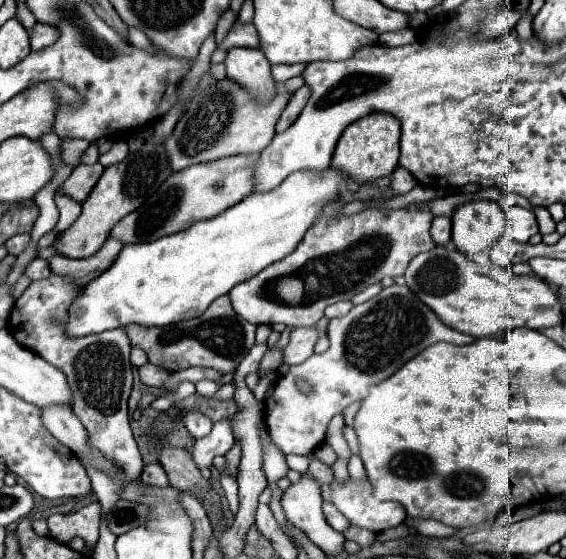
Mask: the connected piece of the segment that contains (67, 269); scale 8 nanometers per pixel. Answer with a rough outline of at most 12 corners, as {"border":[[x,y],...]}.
{"border":[[108,239],[86,259],[54,255],[50,271],[78,287],[114,263],[122,243]]}

